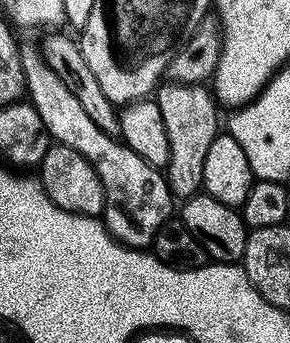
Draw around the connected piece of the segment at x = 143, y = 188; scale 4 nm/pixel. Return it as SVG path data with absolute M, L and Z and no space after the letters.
M53 69L45 74L45 80L25 80L25 91L28 103L38 112L44 131L48 135L50 132L57 139L54 141L58 145L78 152L95 170L101 187L105 190L103 223L108 232L112 234L115 240L118 240L121 244L126 244L128 248L148 249L153 243L153 235L163 225L170 223L172 216L169 215L172 212L174 215L175 212L175 204L173 208L175 197L169 191L168 179L160 171L154 170L146 160L139 158L139 154L135 154L135 150L131 150L115 136L114 138L109 136L111 134L106 129L96 125L83 110L79 98L73 93L72 87L69 87L66 83L66 79L60 77Z

